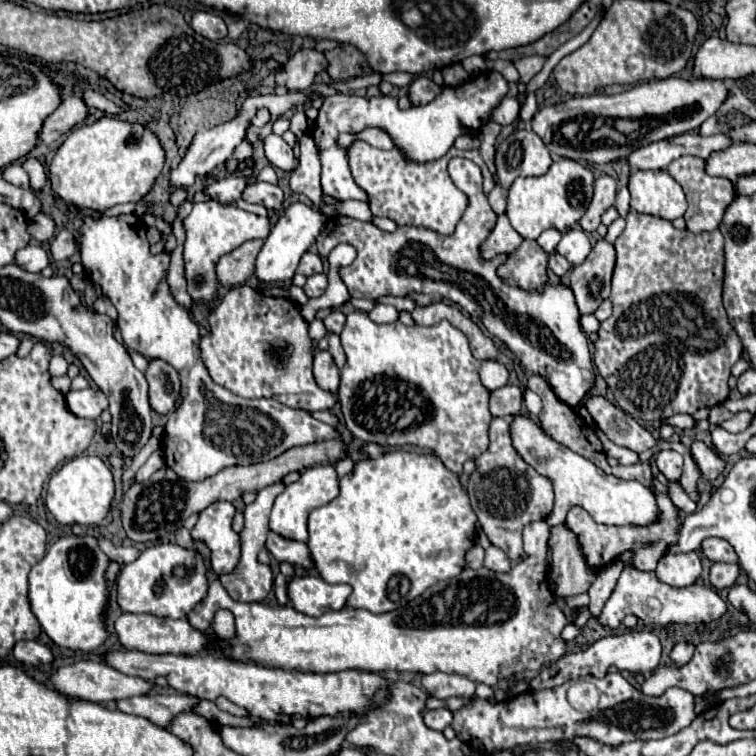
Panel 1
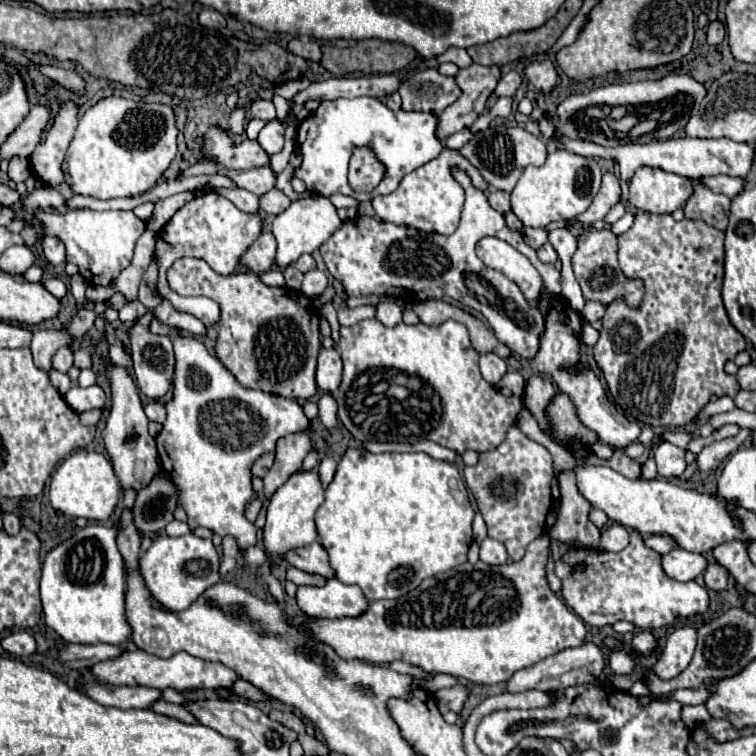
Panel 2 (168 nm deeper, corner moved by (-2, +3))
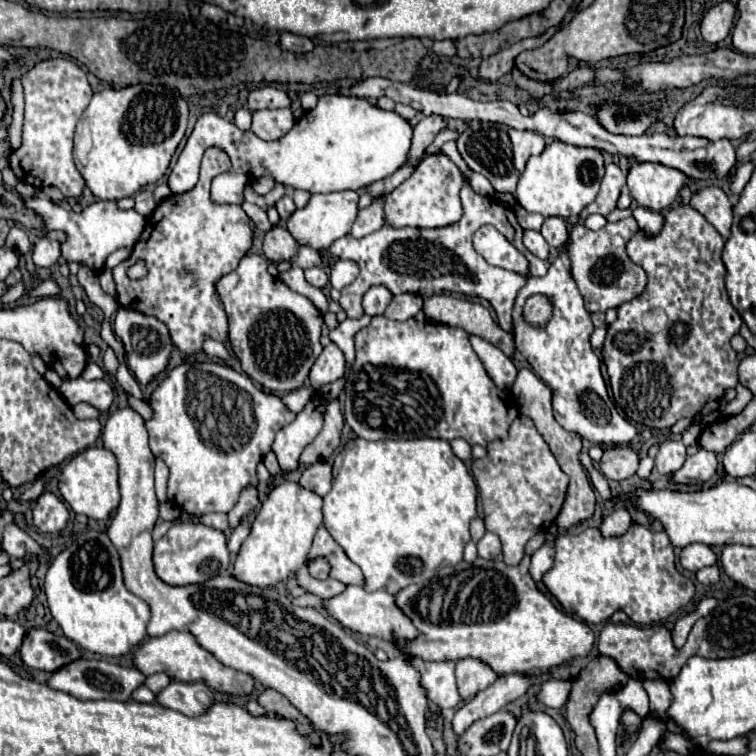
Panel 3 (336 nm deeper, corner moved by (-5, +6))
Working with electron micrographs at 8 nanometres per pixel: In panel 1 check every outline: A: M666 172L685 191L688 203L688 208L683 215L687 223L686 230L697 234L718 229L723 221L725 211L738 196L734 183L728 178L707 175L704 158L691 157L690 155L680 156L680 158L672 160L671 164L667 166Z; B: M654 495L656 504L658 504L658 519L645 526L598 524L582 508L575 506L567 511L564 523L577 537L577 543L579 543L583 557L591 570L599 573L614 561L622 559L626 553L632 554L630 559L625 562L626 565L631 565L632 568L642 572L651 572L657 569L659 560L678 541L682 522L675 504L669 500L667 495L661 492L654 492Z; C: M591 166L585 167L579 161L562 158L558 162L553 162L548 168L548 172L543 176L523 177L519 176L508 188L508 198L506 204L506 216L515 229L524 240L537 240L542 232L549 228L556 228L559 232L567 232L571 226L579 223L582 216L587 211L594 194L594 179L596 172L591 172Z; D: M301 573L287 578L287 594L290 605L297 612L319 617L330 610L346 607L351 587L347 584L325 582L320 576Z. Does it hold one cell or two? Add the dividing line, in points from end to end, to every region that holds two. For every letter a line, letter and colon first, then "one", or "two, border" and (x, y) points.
A: one
B: one
C: one
D: one

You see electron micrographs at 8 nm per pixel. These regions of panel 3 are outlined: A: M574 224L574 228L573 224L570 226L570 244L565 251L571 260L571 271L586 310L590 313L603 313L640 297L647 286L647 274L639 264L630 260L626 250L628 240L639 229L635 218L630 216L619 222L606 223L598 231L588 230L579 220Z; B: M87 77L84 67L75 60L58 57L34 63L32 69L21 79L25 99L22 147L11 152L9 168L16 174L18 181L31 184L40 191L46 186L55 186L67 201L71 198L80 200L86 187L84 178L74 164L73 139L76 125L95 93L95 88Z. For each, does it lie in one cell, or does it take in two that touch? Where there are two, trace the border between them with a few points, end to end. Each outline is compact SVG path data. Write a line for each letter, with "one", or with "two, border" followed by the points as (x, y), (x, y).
A: one
B: one

